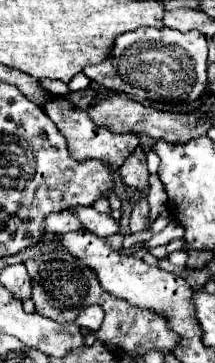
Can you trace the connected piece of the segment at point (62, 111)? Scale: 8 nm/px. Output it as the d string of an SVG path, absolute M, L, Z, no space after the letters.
M64 100L48 102L48 106L44 106L44 112L56 124L56 128L60 130L60 134L66 138L68 148L70 148L70 152L72 152L72 156L76 160L96 158L96 160L102 160L102 162L110 162L110 166L114 170L118 170L124 164L124 160L132 154L132 150L136 150L140 146L140 136L136 136L136 134L112 134L110 130L98 128L88 118L88 112L86 110L74 110Z

